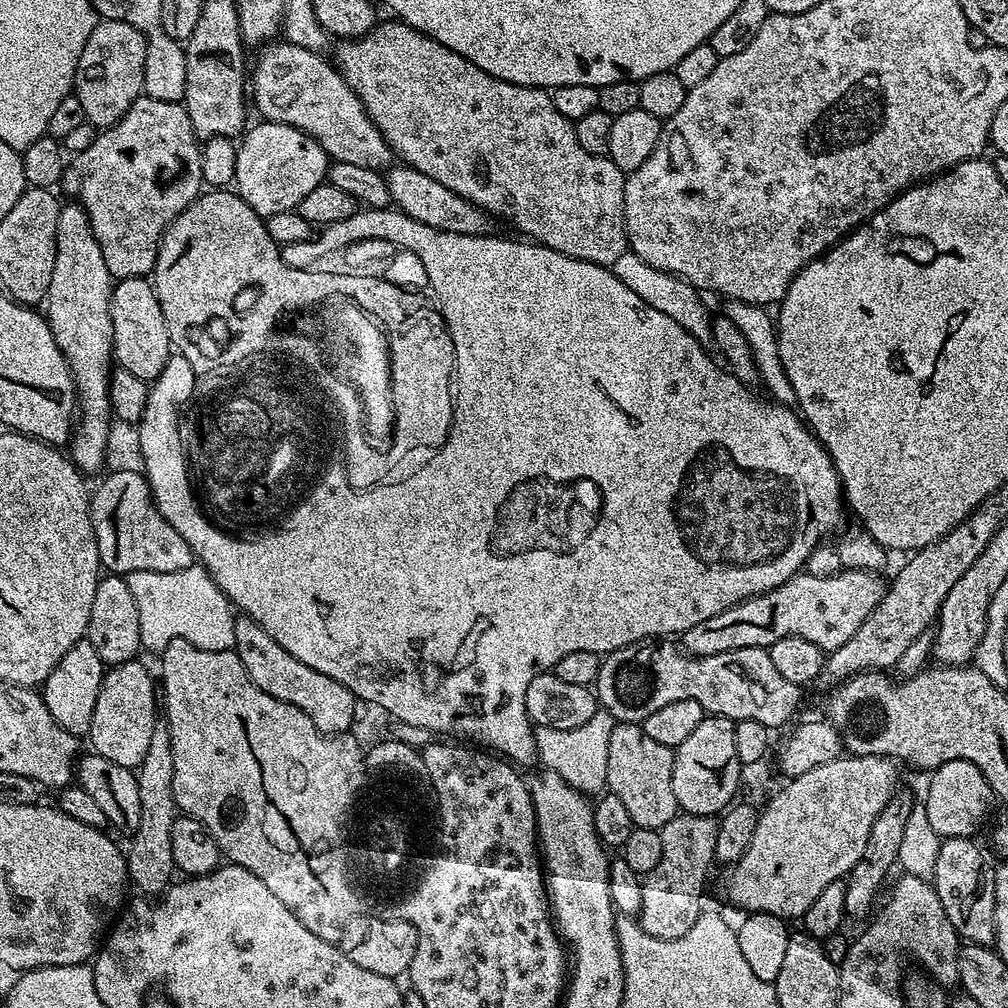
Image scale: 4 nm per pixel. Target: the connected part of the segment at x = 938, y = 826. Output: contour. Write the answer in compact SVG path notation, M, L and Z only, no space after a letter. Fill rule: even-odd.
M951 760L938 766L928 780L928 793L922 800L926 810L926 818L930 818L930 826L942 838L963 836L972 838L984 824L988 811L994 805L992 787L986 782L982 770L965 760Z

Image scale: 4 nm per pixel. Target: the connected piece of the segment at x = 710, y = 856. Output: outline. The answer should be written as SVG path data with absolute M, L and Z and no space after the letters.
M680 812L666 826L658 829L662 838L662 860L642 880L642 902L638 923L640 929L659 940L682 938L702 915L700 899L708 880L708 863L716 860L714 838L717 821L710 816Z

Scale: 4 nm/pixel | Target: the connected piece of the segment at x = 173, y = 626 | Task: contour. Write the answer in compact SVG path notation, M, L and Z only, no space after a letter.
M194 562L186 570L155 572L138 570L127 573L130 594L134 594L134 606L138 606L138 622L142 629L142 644L153 654L163 652L174 638L186 638L202 650L233 651L234 626L237 613L228 595L216 587L207 568Z

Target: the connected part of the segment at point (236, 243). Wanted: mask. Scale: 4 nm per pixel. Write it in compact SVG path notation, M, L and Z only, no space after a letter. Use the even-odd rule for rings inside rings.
M208 190L196 197L178 218L168 226L160 240L160 249L156 255L156 266L150 273L153 288L156 289L158 306L162 306L162 318L166 318L166 330L173 345L180 350L188 350L192 344L191 328L203 329L212 319L222 317L228 308L228 302L234 301L244 291L260 287L268 280L268 288L272 284L288 284L284 292L292 296L292 276L284 280L280 272L280 264L276 264L276 254L281 245L274 242L265 217L259 216L250 206L246 206L243 198L232 190Z

